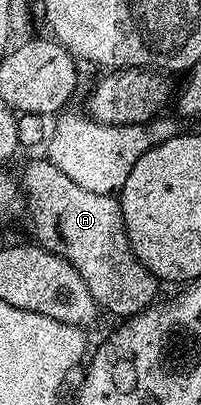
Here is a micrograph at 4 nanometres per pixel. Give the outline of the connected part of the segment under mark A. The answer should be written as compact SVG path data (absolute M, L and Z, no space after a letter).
M50 159L42 160L29 162L23 169L23 177L21 176L21 188L25 194L29 217L31 213L31 233L35 236L32 237L34 244L61 255L61 259L65 259L72 265L77 275L85 279L85 287L89 287L93 299L104 314L112 313L115 319L126 319L155 304L160 296L161 282L141 264L131 249L125 231L120 198L109 193L85 191L85 187L73 183L73 179L69 179L69 175L65 175L65 171L58 169Z

